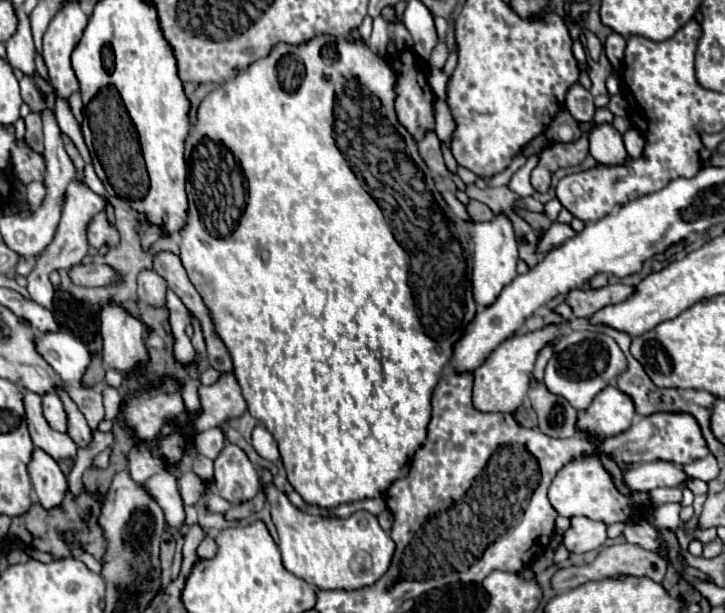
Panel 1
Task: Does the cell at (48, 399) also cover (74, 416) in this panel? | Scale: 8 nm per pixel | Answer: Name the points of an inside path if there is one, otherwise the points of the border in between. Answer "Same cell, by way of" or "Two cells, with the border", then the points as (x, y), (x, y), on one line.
Two cells, with the border (55, 392), (63, 401), (63, 404), (65, 405), (65, 410), (67, 411), (68, 433)

